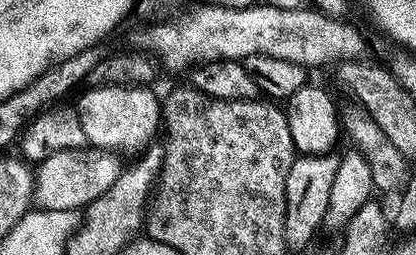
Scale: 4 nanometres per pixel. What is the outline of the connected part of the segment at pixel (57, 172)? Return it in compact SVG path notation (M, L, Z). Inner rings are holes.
M63 149L59 153L50 153L46 159L38 162L33 169L33 184L31 186L31 200L34 208L49 211L69 211L70 209L86 210L113 183L117 183L121 172L116 158L107 151L92 152L92 157L83 156L80 152Z

